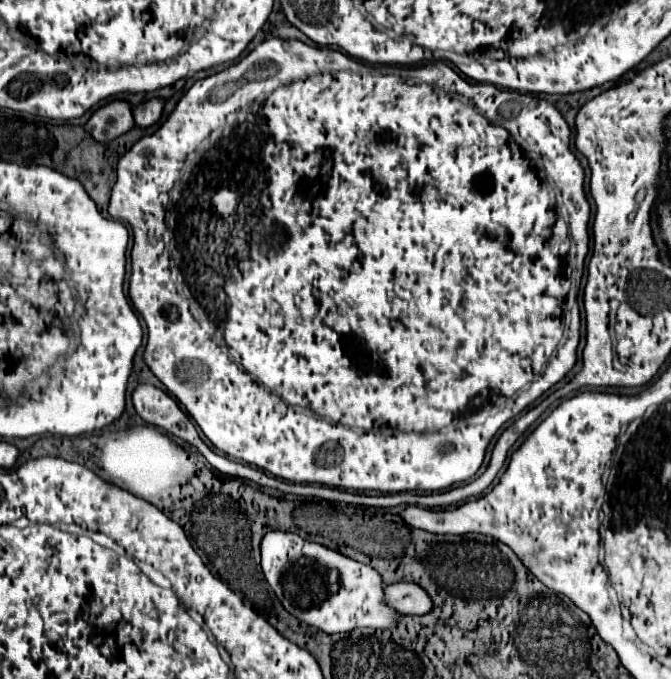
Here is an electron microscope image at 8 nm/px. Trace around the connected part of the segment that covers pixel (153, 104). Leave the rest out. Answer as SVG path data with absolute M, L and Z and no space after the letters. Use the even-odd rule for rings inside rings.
M149 99L149 101L141 103L139 107L133 109L133 121L135 121L135 127L139 127L139 129L151 127L153 123L159 121L161 111L163 111L163 101L161 101L161 99Z

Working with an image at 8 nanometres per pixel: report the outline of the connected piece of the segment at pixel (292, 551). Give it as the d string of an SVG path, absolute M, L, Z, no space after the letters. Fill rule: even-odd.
M271 531L261 541L261 567L263 567L263 575L267 583L271 585L281 605L299 621L313 625L325 633L343 633L357 627L385 629L397 623L395 619L397 613L391 607L385 607L385 601L381 599L381 587L383 587L381 575L377 575L377 571L371 571L369 565L353 561L345 555L339 555L337 551L331 551L319 543L305 541L293 533Z

